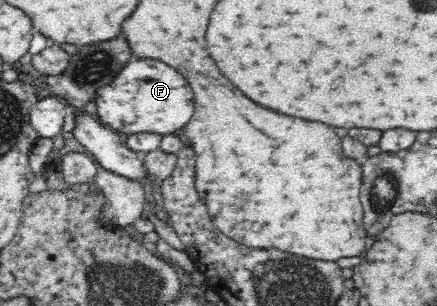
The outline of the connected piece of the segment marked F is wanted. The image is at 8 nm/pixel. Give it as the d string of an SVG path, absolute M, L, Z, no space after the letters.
M139 57L127 62L111 84L97 90L94 101L97 119L123 136L145 131L161 136L180 134L194 115L193 92L187 80L171 66L151 58Z

